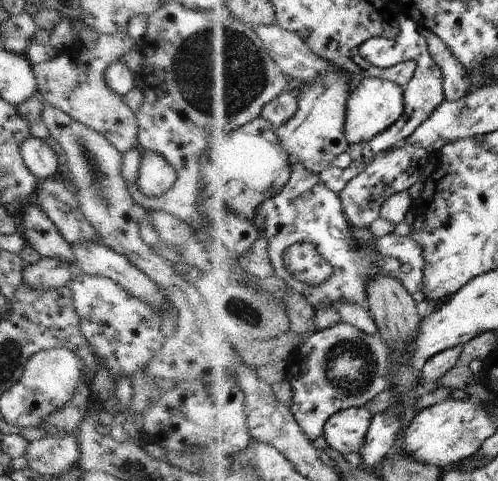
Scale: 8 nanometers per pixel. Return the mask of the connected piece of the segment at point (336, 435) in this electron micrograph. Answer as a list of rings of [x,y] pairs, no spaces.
[[[352,407],[337,412],[325,426],[328,444],[343,455],[350,452],[361,454],[374,417],[365,407]]]

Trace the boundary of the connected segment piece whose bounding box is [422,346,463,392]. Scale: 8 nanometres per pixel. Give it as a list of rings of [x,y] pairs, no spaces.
[[[458,346],[458,348],[441,352],[423,364],[423,391],[436,392],[438,388],[442,387],[440,381],[460,362],[462,348],[463,346]]]

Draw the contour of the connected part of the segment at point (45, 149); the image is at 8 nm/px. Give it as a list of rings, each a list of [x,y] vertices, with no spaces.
[[[28,137],[20,146],[20,154],[26,168],[37,178],[38,182],[52,177],[58,170],[59,155],[46,140]]]

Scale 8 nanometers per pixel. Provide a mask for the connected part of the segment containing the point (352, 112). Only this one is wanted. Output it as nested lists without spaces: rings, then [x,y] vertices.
[[[366,77],[349,100],[348,124],[345,131],[350,146],[367,143],[393,127],[406,112],[405,88],[397,82],[380,77]]]

